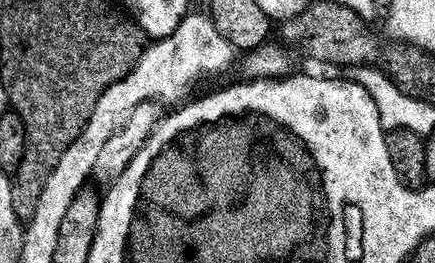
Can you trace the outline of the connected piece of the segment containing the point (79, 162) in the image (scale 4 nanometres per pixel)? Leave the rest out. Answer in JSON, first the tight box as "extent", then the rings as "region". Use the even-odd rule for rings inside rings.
{"extent":[27,16,235,245],"region":[[[208,16],[186,17],[175,35],[146,48],[141,62],[133,68],[130,76],[119,84],[112,85],[100,99],[81,140],[65,152],[63,159],[55,167],[49,186],[45,188],[39,201],[39,211],[35,213],[35,219],[28,222],[27,227],[33,233],[45,233],[45,245],[53,245],[53,241],[59,241],[67,215],[65,205],[70,205],[69,197],[77,197],[73,194],[73,189],[82,192],[77,188],[77,181],[81,181],[81,177],[94,176],[93,168],[96,167],[105,144],[112,139],[113,132],[117,133],[125,122],[145,105],[144,101],[188,102],[194,96],[192,93],[196,91],[200,81],[205,81],[208,77],[217,77],[232,67],[233,56],[235,50],[232,43],[220,33]],[[65,181],[69,181],[69,185],[65,185]]]}

